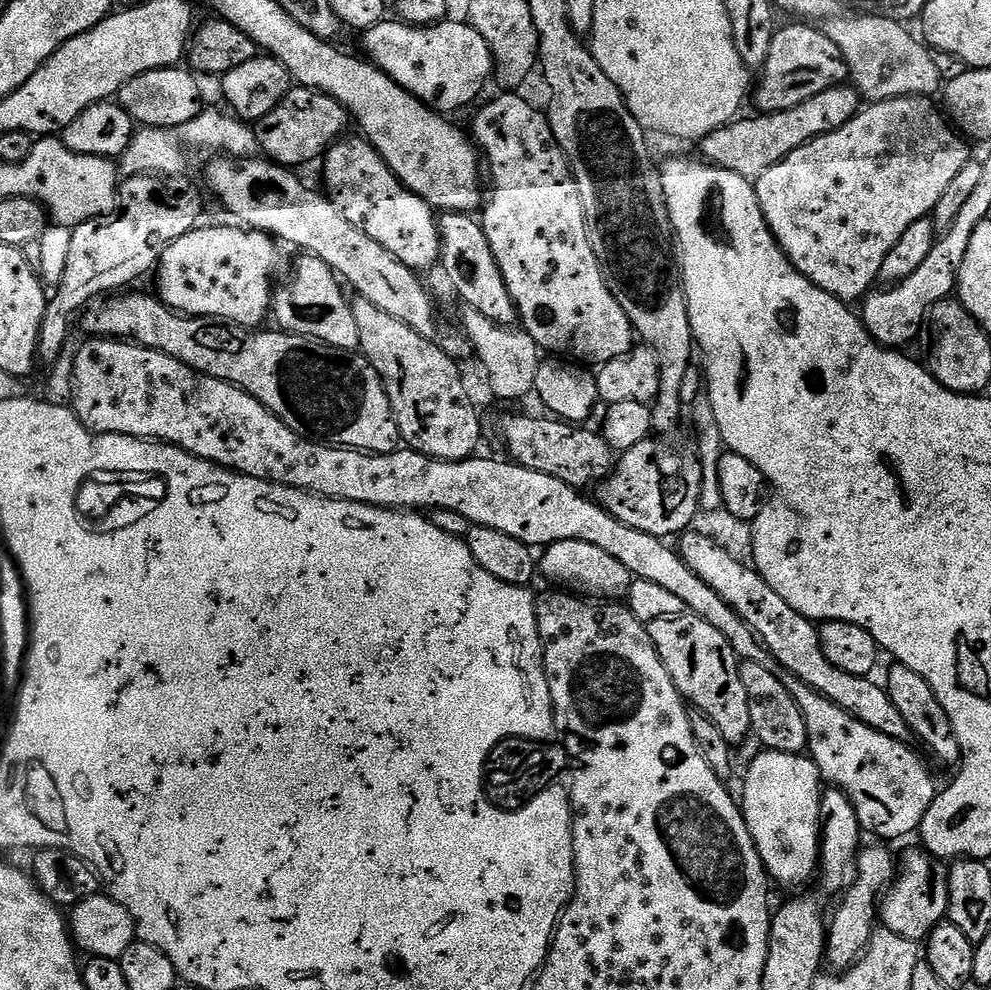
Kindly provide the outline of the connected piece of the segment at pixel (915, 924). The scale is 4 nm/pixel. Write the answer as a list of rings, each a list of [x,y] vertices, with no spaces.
[[[919,851],[908,852],[904,861],[899,861],[898,871],[878,908],[887,931],[917,942],[929,936],[948,914],[948,868],[940,865],[943,863],[937,862],[931,852]]]

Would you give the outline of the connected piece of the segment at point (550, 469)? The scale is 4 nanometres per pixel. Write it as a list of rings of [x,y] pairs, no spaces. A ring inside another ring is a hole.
[[[536,416],[506,417],[504,440],[508,443],[507,455],[523,468],[550,474],[572,488],[584,490],[587,484],[595,485],[603,481],[614,467],[614,450],[604,441],[603,435],[599,431],[591,432],[588,426],[573,426],[559,418],[547,419],[539,420]]]

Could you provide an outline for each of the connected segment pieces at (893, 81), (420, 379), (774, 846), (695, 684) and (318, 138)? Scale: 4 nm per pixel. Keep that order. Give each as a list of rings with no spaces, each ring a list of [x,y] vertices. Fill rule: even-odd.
[[[865,14],[844,15],[825,19],[822,31],[828,35],[830,42],[838,46],[838,50],[842,50],[842,58],[851,73],[851,83],[863,97],[877,102],[899,96],[931,97],[932,92],[941,91],[942,81],[938,66],[934,66],[932,52],[919,39],[916,41],[903,23]]]
[[[357,299],[352,304],[352,313],[360,331],[359,351],[382,378],[403,443],[411,451],[433,456],[436,460],[469,459],[475,453],[472,451],[480,444],[481,413],[466,396],[466,376],[464,372],[460,373],[461,365],[451,360],[437,344],[431,344],[429,340],[422,338],[422,334],[415,332],[406,322],[402,322],[394,314],[388,314],[386,310],[380,310],[369,300]]]
[[[760,750],[744,780],[742,811],[748,832],[773,881],[796,888],[818,872],[820,822],[818,800],[812,797],[814,765],[807,755]]]
[[[691,614],[655,620],[646,627],[648,637],[681,697],[693,709],[701,708],[706,720],[722,732],[730,745],[736,746],[744,735],[747,737],[752,730],[750,702],[740,677],[741,661],[728,639],[714,630],[710,622]]]
[[[294,86],[266,114],[254,124],[254,135],[259,151],[267,159],[281,166],[308,164],[311,160],[319,161],[324,153],[349,131],[350,113],[333,96],[317,92],[314,88]]]

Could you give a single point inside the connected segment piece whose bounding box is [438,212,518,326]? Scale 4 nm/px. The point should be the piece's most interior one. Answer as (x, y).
(472, 266)

